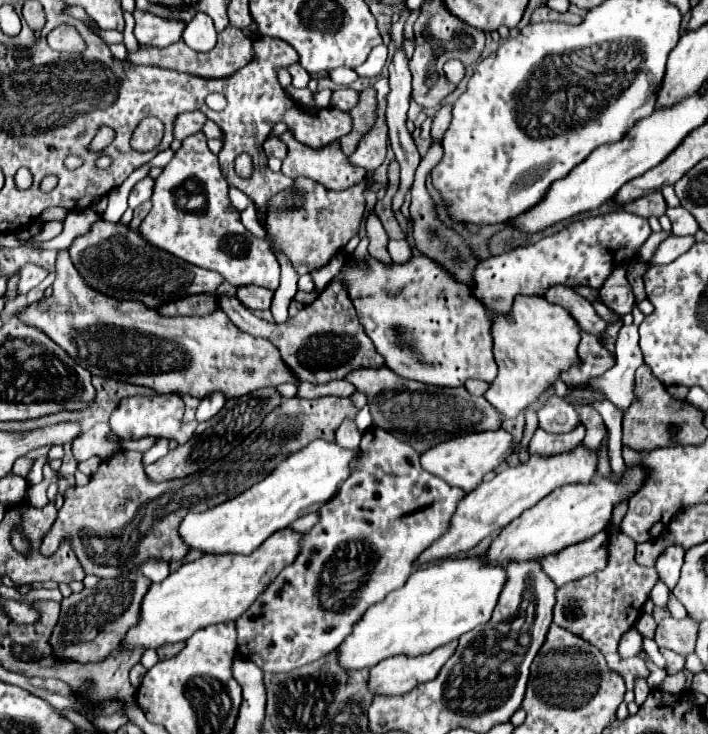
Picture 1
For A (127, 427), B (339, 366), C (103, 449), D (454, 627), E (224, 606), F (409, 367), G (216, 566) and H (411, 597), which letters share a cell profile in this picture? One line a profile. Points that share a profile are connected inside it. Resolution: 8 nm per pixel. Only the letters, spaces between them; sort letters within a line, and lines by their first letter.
A
B
C
D H
E G
F

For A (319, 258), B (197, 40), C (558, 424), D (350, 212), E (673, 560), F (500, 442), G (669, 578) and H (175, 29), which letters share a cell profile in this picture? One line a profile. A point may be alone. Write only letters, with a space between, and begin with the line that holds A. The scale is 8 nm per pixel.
A D
B
C
E G
F
H

